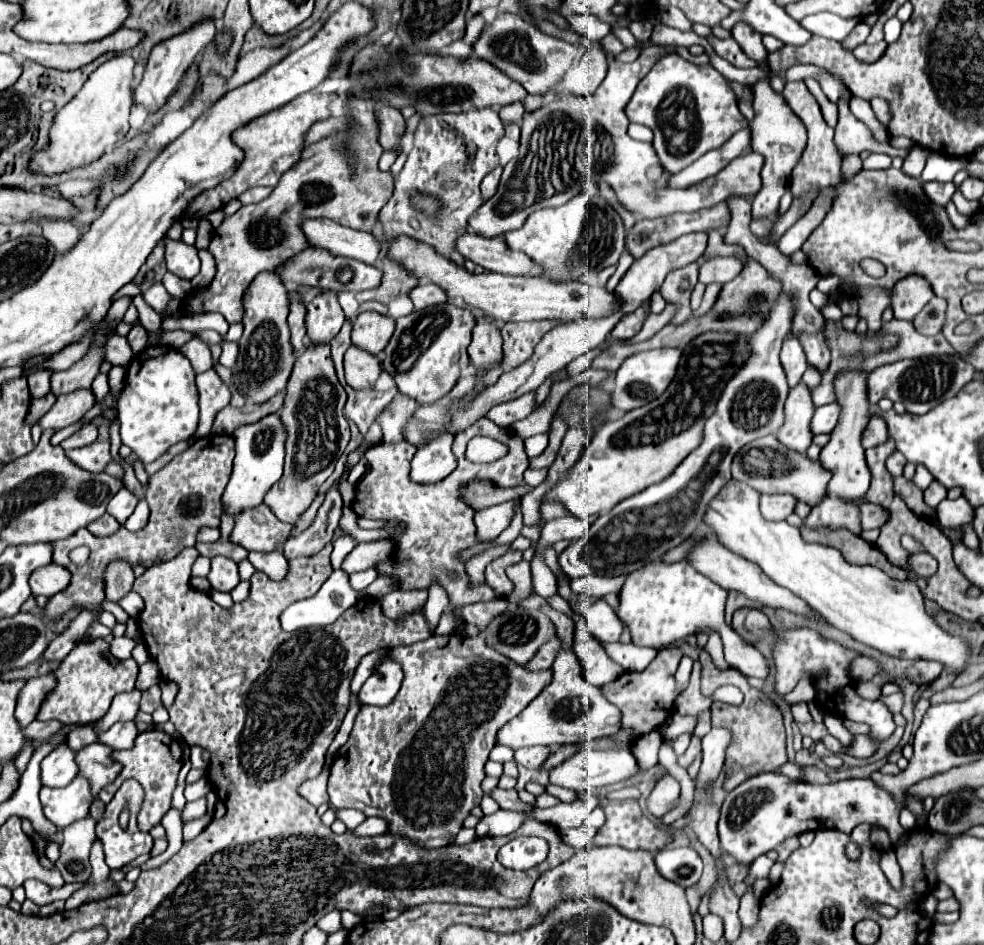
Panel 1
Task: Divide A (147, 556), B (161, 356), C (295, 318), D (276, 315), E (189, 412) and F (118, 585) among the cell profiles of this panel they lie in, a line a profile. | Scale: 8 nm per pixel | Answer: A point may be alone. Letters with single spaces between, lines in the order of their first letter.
A
B E
C
D
F

